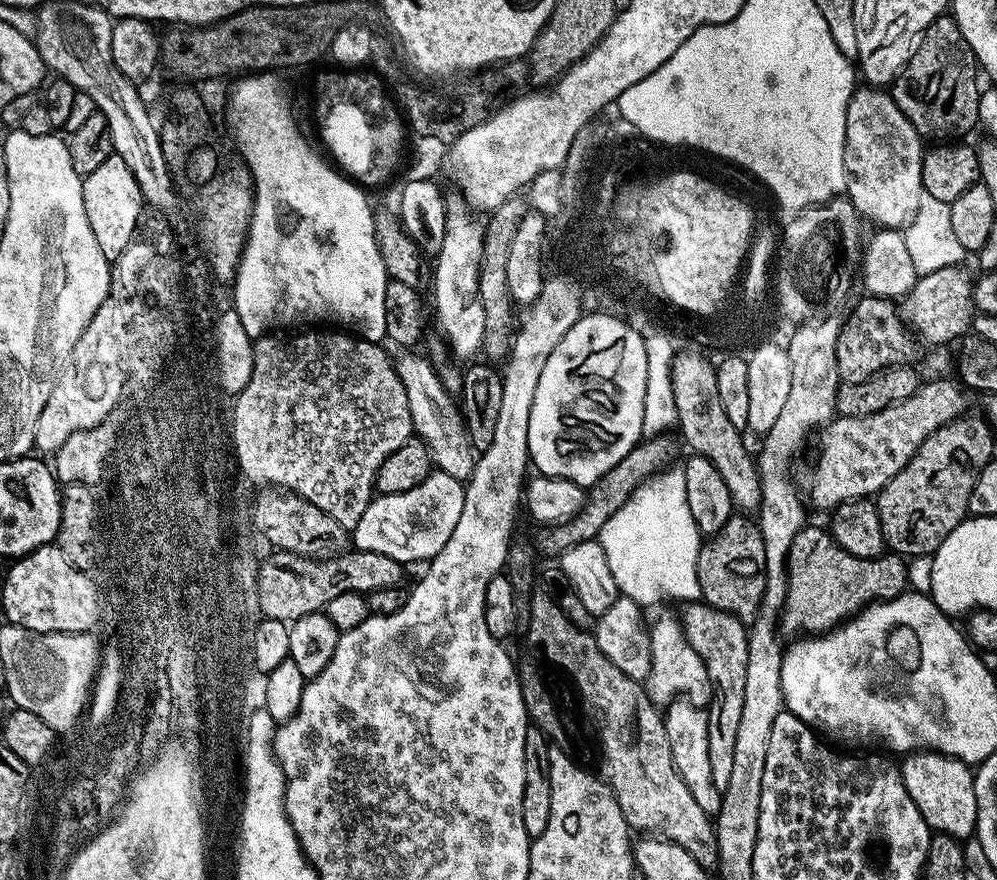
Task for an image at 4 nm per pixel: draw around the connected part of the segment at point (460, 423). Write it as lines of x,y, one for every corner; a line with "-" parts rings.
408,350
404,356
396,356
394,363
396,373
402,378
406,386
406,400
410,402
410,418
412,431
424,441
428,453
432,456
432,463
439,471
450,474
450,478
461,482
467,481
472,475
478,455
472,447
468,431
464,429
464,418
461,409
454,401
453,393
447,392
440,380
440,373
428,360
415,356
415,351

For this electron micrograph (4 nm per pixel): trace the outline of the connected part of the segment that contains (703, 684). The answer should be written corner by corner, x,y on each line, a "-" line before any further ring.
660,616
653,624
651,621
648,636
652,657
646,679
646,691
653,704
667,706
681,694
690,694
693,704
707,705
713,694
710,674
702,658
698,658
694,646
690,646
683,623
677,617
675,620
672,616

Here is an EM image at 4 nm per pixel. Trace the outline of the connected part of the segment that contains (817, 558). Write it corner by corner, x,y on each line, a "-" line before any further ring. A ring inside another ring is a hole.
827,527
805,528
790,542
788,589
780,611
778,632
784,638
823,634
832,630
834,619
851,618
869,604
893,600
909,587
908,565
901,555
883,554
860,558
848,553

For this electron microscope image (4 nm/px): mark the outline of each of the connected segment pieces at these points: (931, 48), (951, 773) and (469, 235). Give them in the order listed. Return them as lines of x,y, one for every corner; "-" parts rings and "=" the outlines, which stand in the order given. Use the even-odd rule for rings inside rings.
942,14
936,19
920,37
908,64
900,71
894,83
891,85
890,94
906,114
906,118
916,127
921,137
932,142
952,142
957,138
964,138
968,131
979,125
978,102
980,101
981,85
976,85
976,72
978,76
978,65
976,57
973,56
966,38
958,30
958,26
952,20
951,15
=
927,750
905,755
903,760
904,764
899,765
900,777
929,829
933,833
945,832
961,842
967,841
967,836
971,837
976,831
973,769
953,756
=
457,198
448,204
446,218
446,234
442,238
442,250
435,253
436,272
431,273
430,289
432,300
436,303
436,320
440,323
440,332
448,339
452,352
456,356
472,356
481,351
486,330
486,312
482,310
482,298
478,290
480,281
480,263
482,262
482,246
484,245
484,224
472,220
473,213
463,199

